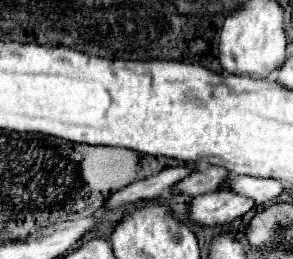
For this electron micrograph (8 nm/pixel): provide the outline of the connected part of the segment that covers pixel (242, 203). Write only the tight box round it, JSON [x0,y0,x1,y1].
[191,188,255,226]

